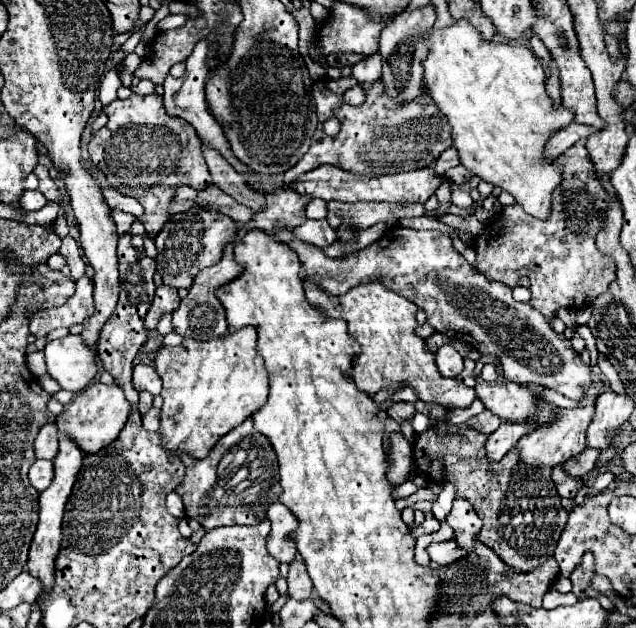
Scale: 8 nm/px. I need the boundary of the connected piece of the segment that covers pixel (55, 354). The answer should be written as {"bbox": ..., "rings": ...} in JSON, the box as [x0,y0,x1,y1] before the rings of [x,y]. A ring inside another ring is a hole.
{"bbox":[45,335,97,393],"rings":[[[67,335],[45,345],[49,375],[63,389],[81,393],[97,375],[97,351],[93,351],[81,335]]]}

